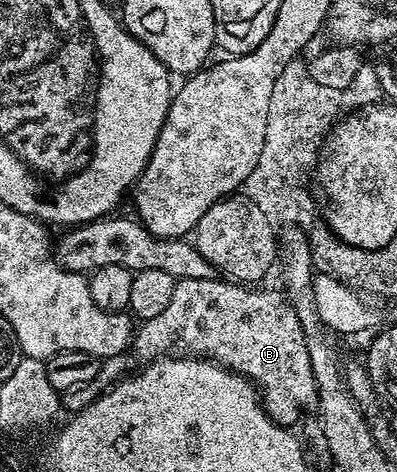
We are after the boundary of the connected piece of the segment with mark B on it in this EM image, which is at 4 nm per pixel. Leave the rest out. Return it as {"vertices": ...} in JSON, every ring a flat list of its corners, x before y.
{"vertices":[[219,276,214,279,184,279,180,278,175,281,174,287,172,288,172,301,165,306,164,312,160,312,160,316,152,316,151,318,145,319,141,323,142,326,139,328,137,327,136,333,133,335,132,338,132,351,134,350,134,354,136,357,139,358,139,363,145,364,148,362,155,361,163,356,170,356,173,355,175,352,189,352,191,355,197,356,199,358,208,358,211,362,217,362,219,366,226,367,227,370,235,370,236,373,242,374,245,376,245,378,249,378,251,382,254,383,255,387,260,391,260,397,262,399,262,405,266,407,266,413,269,415,269,417,273,418,275,422,279,424,292,424,290,422,294,422,297,420,298,417,301,416,302,413,305,412,305,410,313,411,315,409,317,400,318,400,318,389,316,388,316,384,314,383,314,373,312,372,312,360,309,359,308,354,308,344,306,343,306,337,304,336,304,328,302,327,302,324,300,320,298,319,298,313,294,310,293,304,290,302,290,299,286,296,285,293,281,289,277,290,256,290,260,288,255,288,253,285,250,284,243,284,239,281,235,280,227,280,225,277]]}

